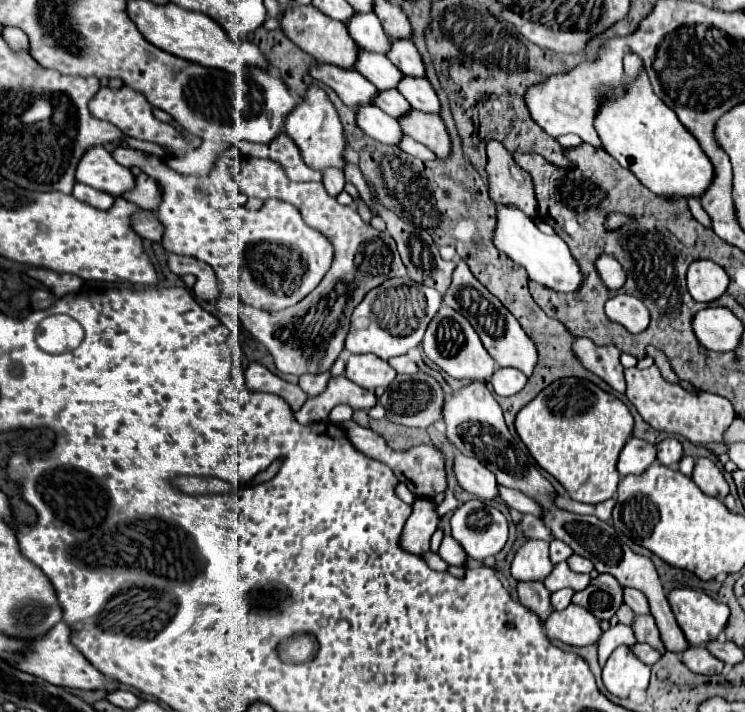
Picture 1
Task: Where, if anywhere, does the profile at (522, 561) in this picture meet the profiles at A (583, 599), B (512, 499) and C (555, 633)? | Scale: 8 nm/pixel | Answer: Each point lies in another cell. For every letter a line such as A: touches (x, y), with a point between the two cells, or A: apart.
A: apart
B: apart
C: apart

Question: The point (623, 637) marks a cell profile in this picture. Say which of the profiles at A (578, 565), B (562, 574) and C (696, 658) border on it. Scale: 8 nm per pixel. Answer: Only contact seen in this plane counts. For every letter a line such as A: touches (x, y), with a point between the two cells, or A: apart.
A: apart
B: apart
C: apart

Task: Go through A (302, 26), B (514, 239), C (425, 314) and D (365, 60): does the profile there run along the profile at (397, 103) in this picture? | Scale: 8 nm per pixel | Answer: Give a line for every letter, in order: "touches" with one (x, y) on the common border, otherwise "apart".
A: apart
B: apart
C: apart
D: touches (388, 89)

